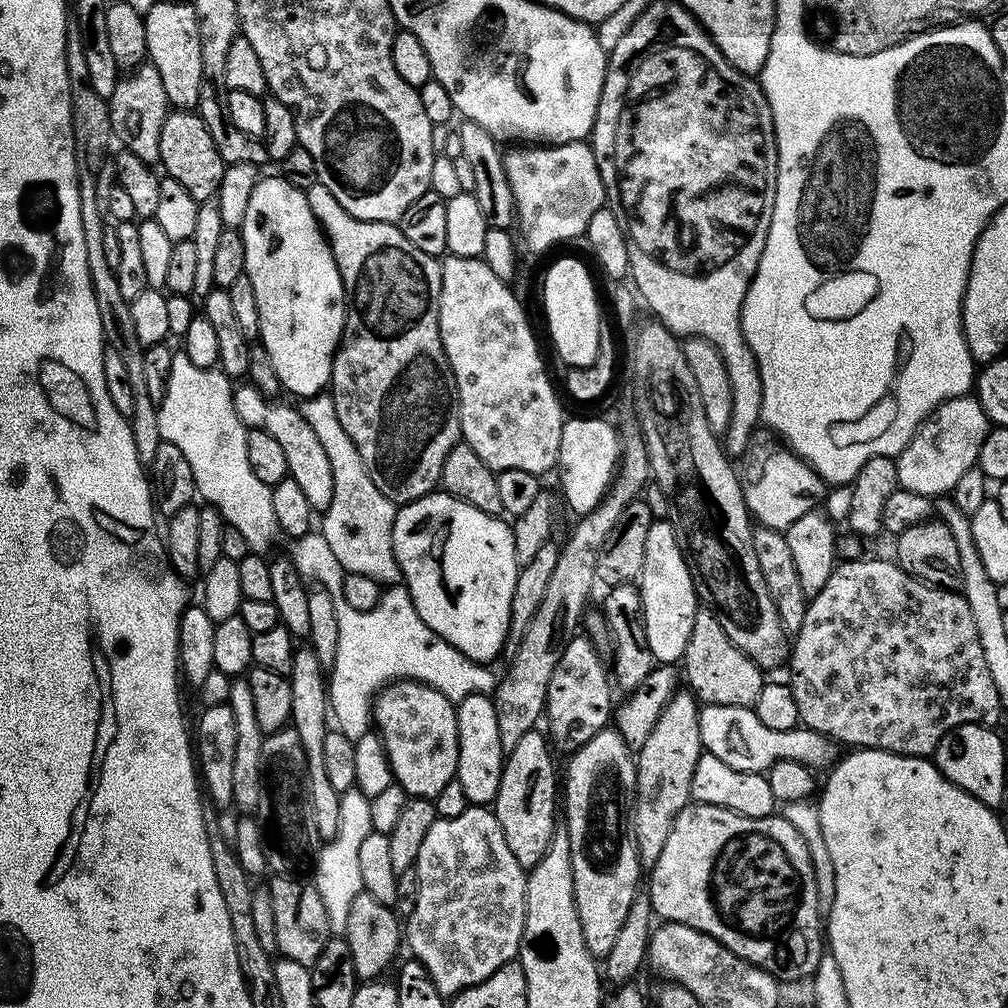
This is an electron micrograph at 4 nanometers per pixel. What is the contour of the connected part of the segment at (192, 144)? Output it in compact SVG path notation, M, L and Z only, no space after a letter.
M172 110L166 122L162 122L159 167L164 168L170 178L176 179L191 197L202 201L215 197L226 165L222 154L218 154L218 146L214 146L214 138L210 138L210 130L206 130L206 122L202 122L199 114L192 110Z

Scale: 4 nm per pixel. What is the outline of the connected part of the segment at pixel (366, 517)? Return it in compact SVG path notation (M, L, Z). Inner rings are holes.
M331 395L307 397L299 409L318 442L322 442L334 474L334 498L330 498L330 506L322 512L322 534L330 550L334 550L334 558L338 558L345 572L366 574L366 578L374 578L381 586L399 585L402 577L392 545L397 505L388 500L378 486L374 486L374 478L370 478L362 454L358 454L346 430L342 430L342 422L338 422L338 410L334 410Z

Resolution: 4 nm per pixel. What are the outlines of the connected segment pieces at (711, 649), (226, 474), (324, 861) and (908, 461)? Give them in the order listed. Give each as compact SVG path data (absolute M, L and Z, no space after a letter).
M697 607L694 614L694 630L690 630L690 642L682 661L682 676L688 679L687 687L701 705L742 706L752 708L758 698L758 690L766 683L765 673L722 630L722 622L708 608Z
M183 354L174 355L165 398L158 405L158 430L161 440L174 442L174 446L182 450L186 462L190 462L190 470L194 470L194 482L199 499L201 501L204 499L205 505L220 511L224 523L234 526L234 530L242 533L242 538L246 538L253 553L264 554L275 542L276 536L278 537L272 505L272 489L269 484L258 479L254 475L254 469L250 467L250 457L246 454L248 429L234 410L233 391L233 381L225 372L221 372L219 367L194 366L194 362L190 362L190 358L186 358Z
M357 788L340 793L338 806L338 830L331 840L319 849L314 865L314 883L322 903L326 906L326 918L330 918L330 930L334 934L343 934L346 930L346 917L350 915L350 905L354 898L364 891L362 886L362 873L358 867L358 853L366 834L372 832L370 822L370 799L363 796Z
M975 395L959 396L953 400L947 400L944 404L939 404L935 412L931 412L920 423L920 427L910 438L908 445L901 450L900 455L895 457L899 487L910 490L914 494L933 498L949 495L953 486L958 482L958 478L962 478L962 474L966 474L966 470L977 467L982 442L986 442L989 427L989 418L982 410L980 401L976 399Z

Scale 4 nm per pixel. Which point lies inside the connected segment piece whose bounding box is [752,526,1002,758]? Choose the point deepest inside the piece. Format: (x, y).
(882, 660)

